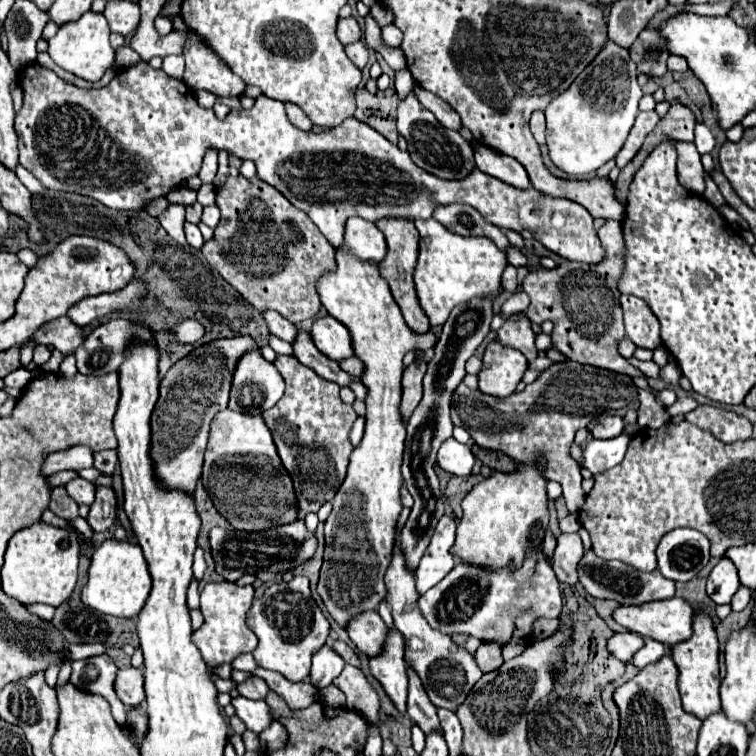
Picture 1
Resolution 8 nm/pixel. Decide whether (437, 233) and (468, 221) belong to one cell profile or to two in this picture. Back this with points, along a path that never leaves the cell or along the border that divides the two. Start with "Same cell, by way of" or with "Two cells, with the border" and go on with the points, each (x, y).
Two cells, with the border (433, 216), (444, 227), (458, 235), (486, 236), (491, 242), (494, 242), (494, 245), (502, 253), (507, 254)

